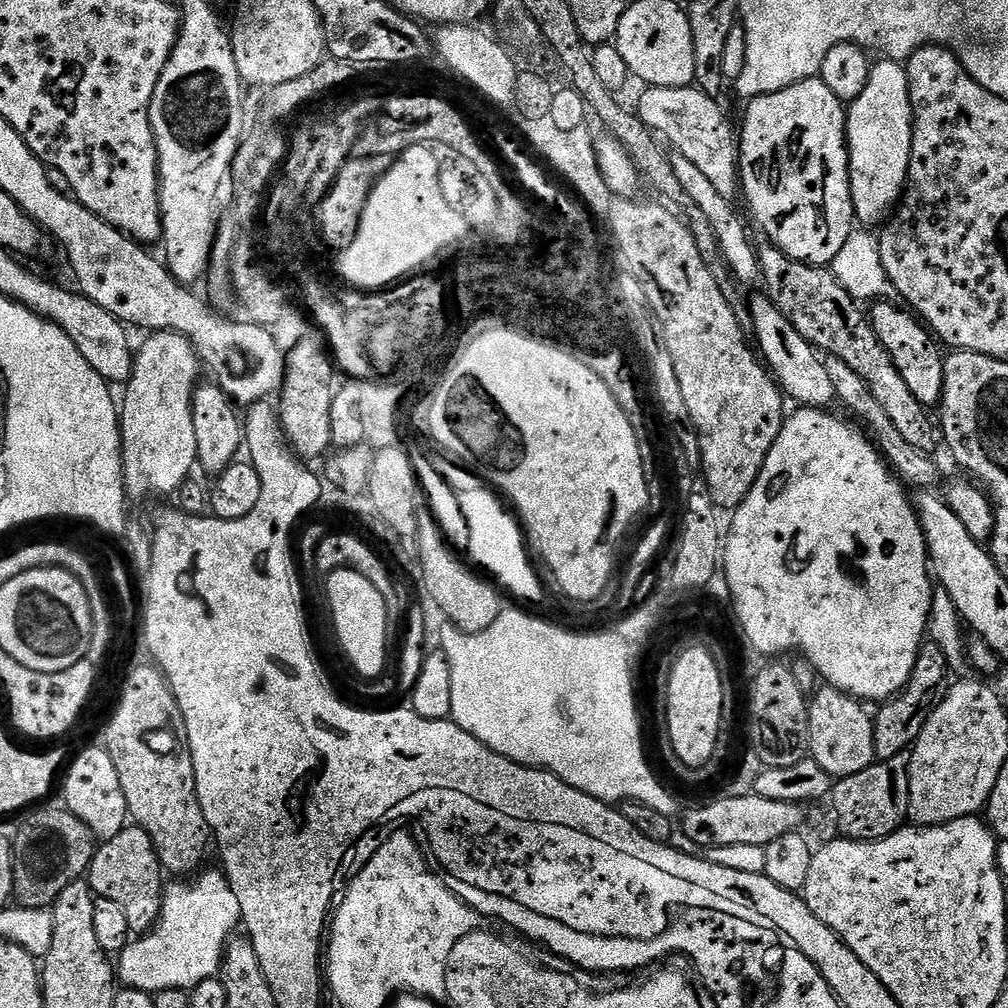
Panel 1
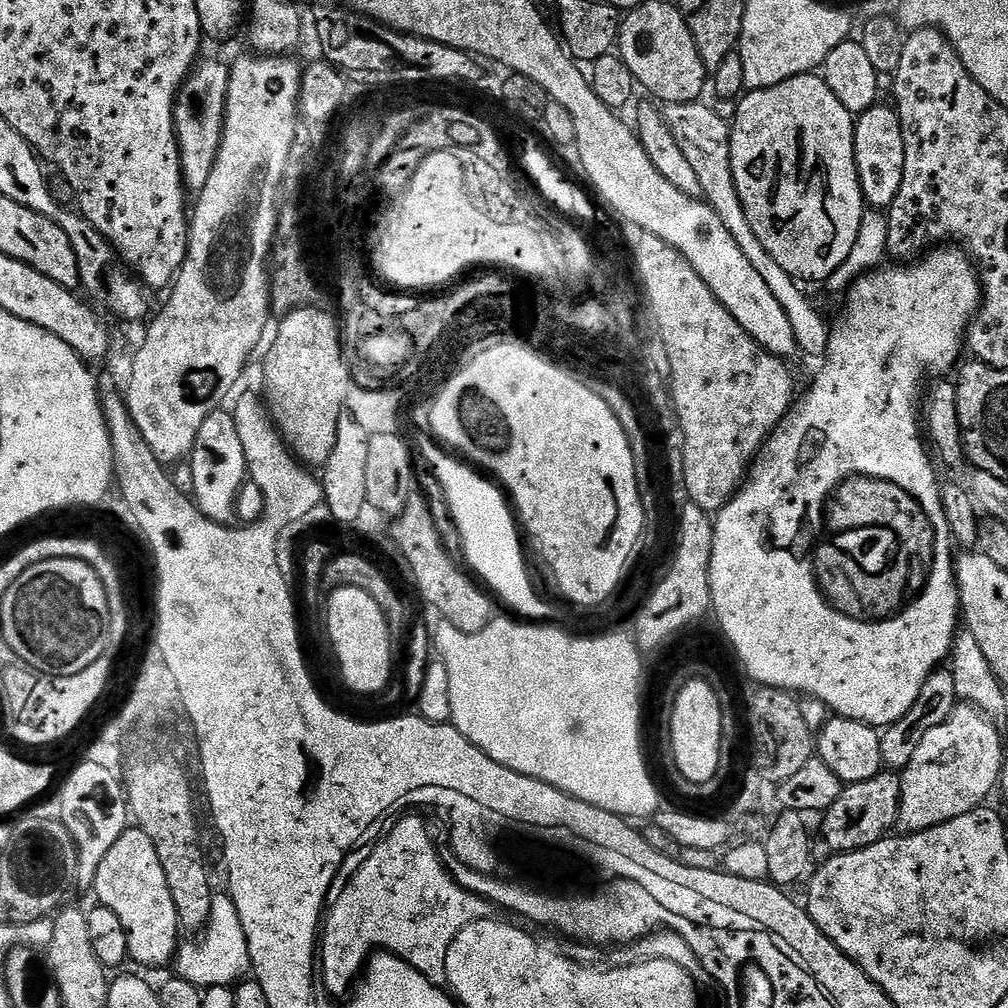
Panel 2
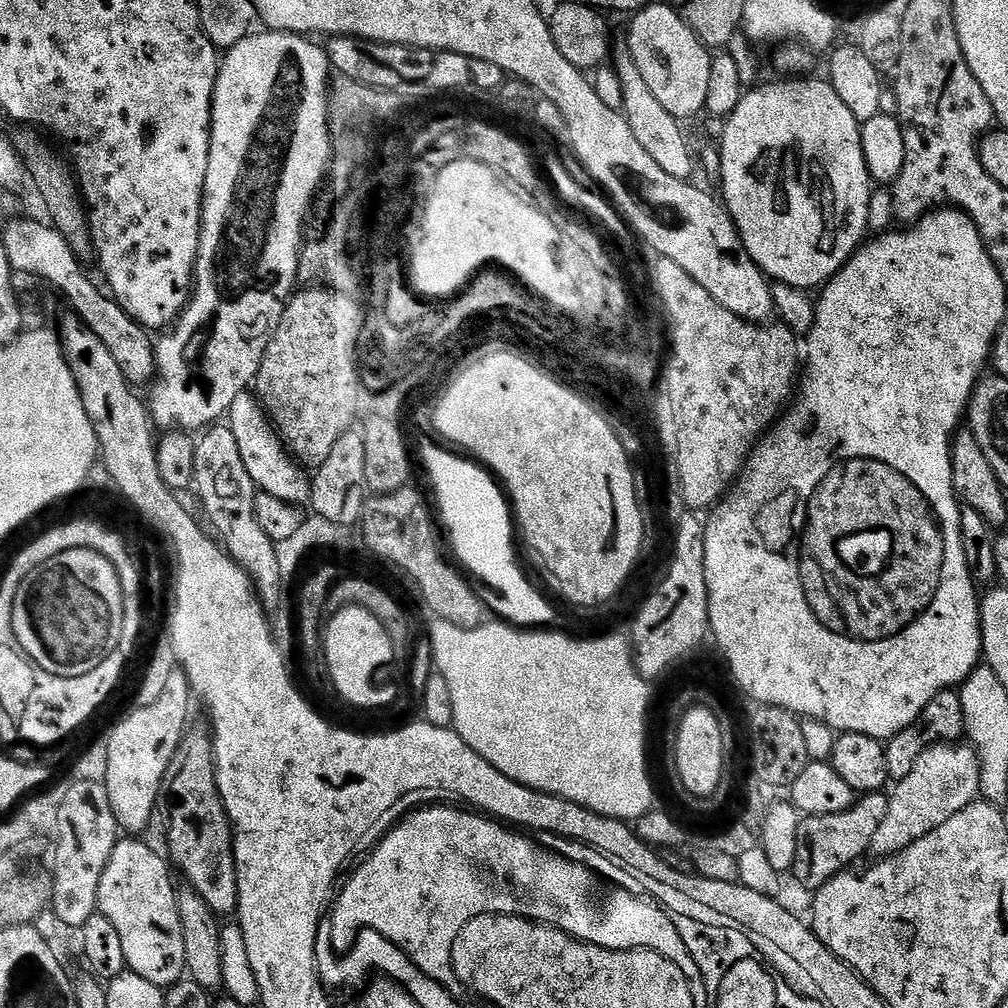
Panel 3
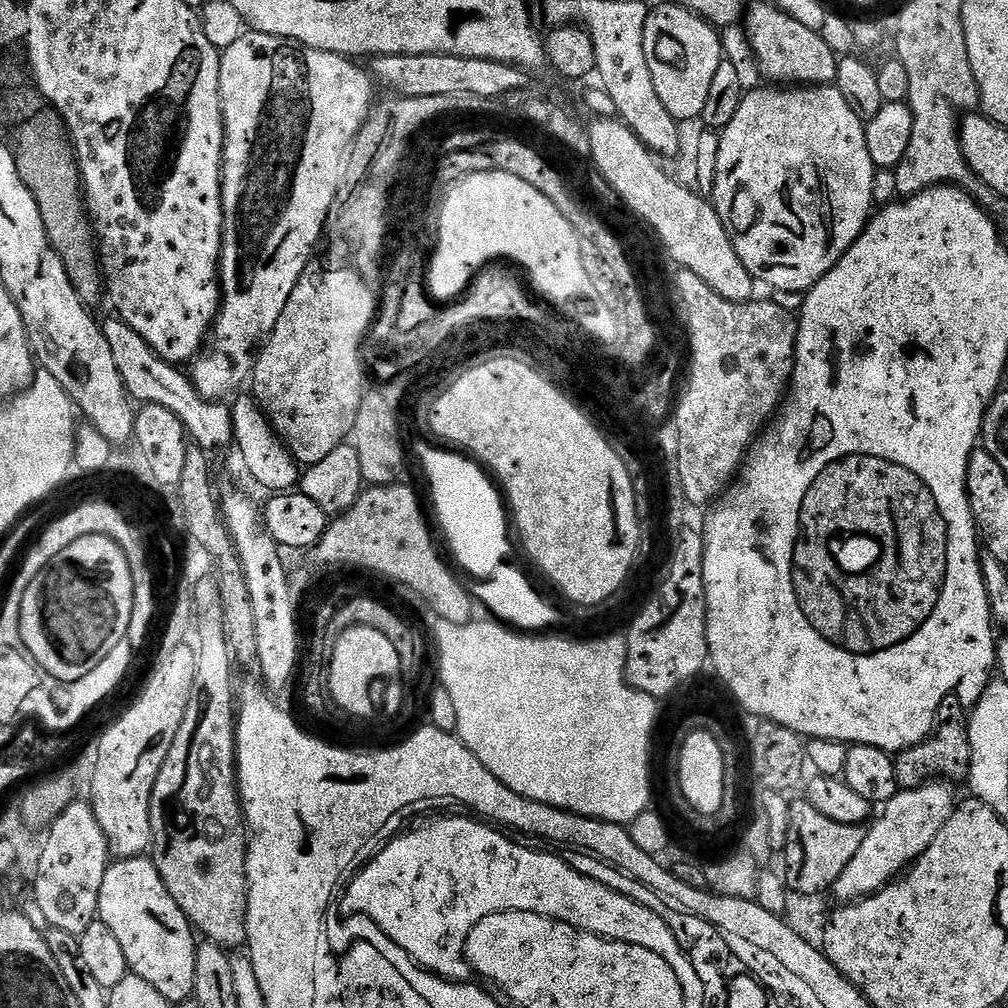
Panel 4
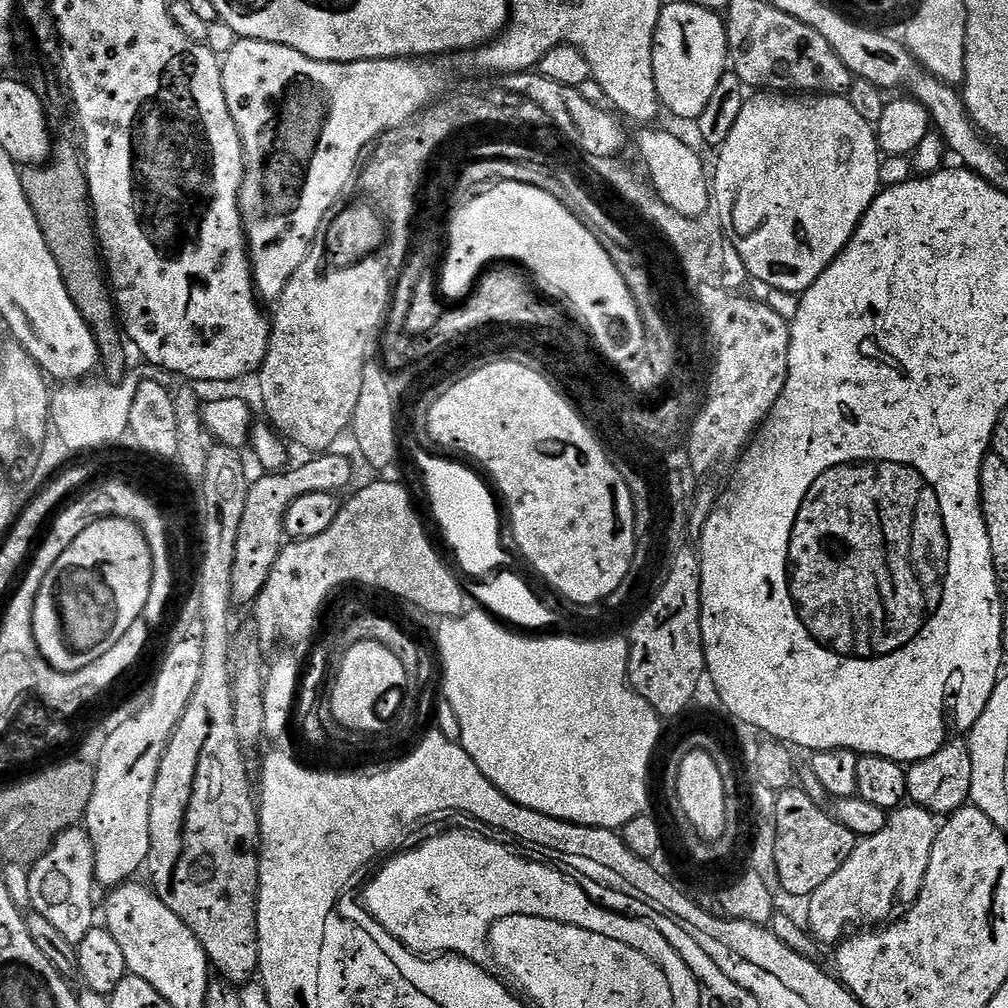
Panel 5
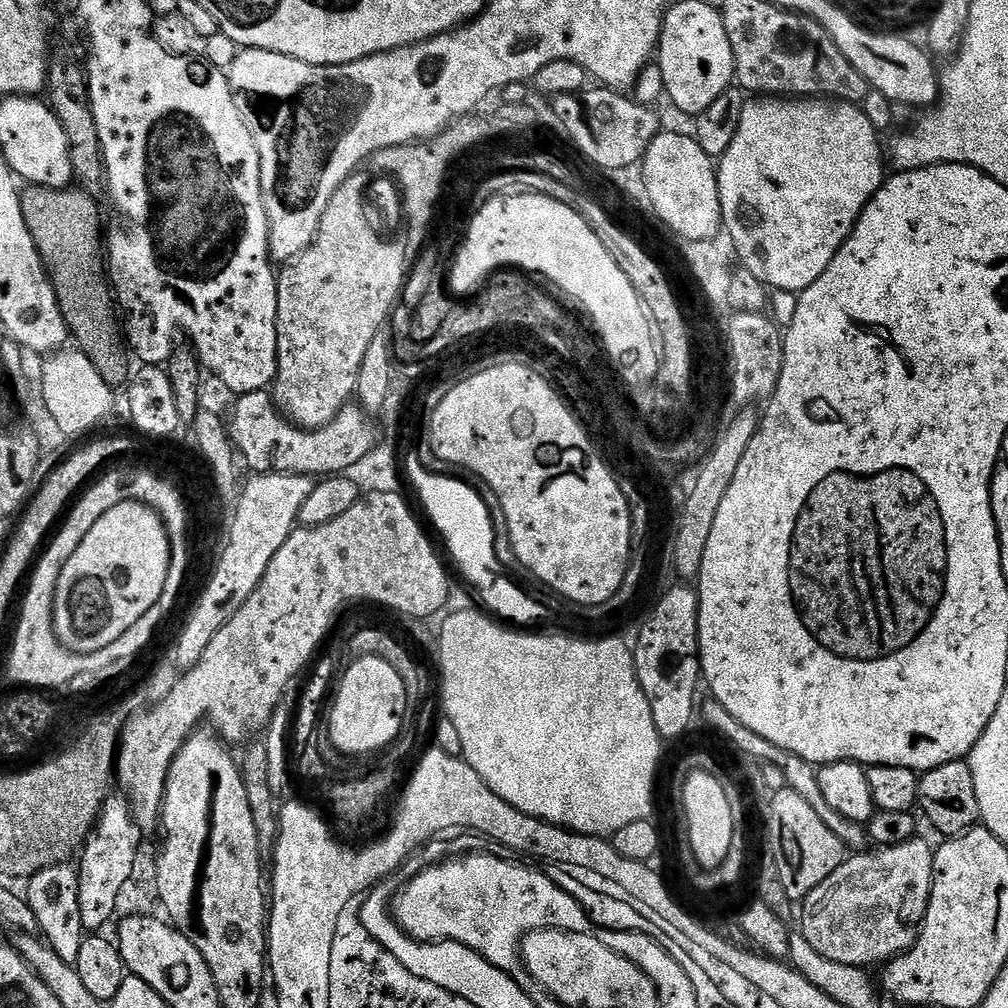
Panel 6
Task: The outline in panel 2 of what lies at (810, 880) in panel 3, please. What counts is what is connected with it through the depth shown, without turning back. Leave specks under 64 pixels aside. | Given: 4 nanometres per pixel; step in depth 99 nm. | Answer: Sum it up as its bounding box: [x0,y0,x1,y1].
[820,770,901,854]

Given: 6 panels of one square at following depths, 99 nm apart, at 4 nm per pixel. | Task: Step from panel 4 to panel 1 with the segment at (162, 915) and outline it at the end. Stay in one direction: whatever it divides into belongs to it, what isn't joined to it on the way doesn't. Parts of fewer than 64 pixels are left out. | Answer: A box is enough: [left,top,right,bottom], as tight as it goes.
[86,826,166,934]

